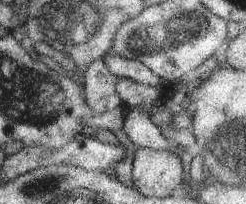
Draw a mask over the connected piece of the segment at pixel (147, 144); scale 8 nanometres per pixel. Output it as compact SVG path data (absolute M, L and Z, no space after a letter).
M125 108L124 131L138 148L169 150L168 139L161 133L161 127L153 124L149 116L137 108Z

